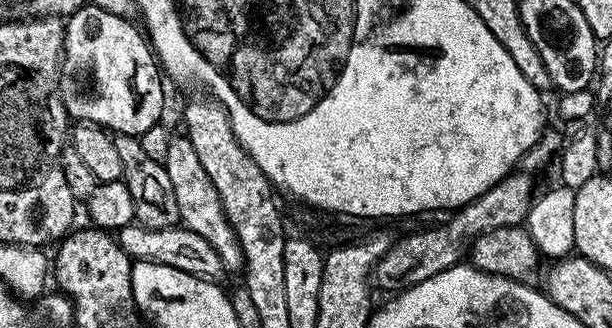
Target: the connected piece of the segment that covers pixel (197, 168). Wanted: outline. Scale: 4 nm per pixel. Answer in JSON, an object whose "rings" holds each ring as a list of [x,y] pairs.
{"rings":[[[186,135],[172,136],[165,164],[169,171],[169,179],[173,183],[173,195],[177,195],[180,222],[186,228],[197,231],[197,235],[201,235],[201,239],[213,243],[213,251],[217,251],[217,255],[221,255],[226,270],[242,270],[243,252],[239,246],[237,235],[225,219],[221,199],[217,197],[217,187],[213,187],[213,183],[209,183],[209,175],[205,175],[205,170],[201,167],[200,161],[193,151],[193,143],[189,143]]]}

